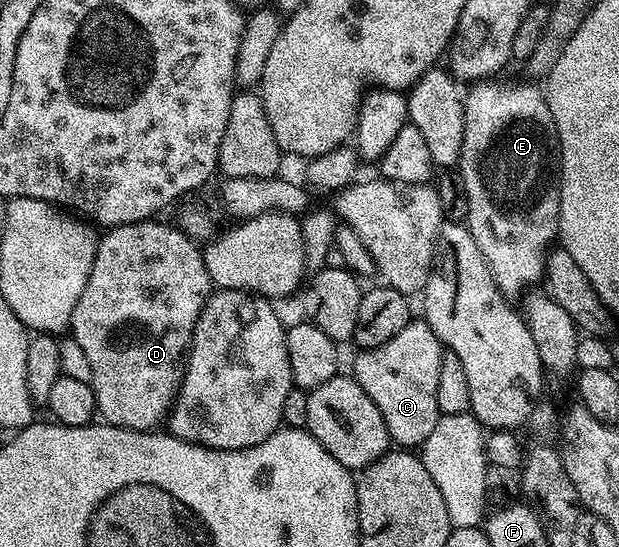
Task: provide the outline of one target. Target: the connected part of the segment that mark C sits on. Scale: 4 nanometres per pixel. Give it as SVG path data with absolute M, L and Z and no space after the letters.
M412 320L393 336L393 340L385 340L372 350L359 350L355 358L355 371L353 377L361 388L377 404L377 412L381 412L381 420L385 420L385 428L389 432L392 443L399 448L419 448L423 441L433 432L439 419L439 409L437 408L437 375L441 372L441 356L445 347L440 342L439 337L429 328L426 320Z

